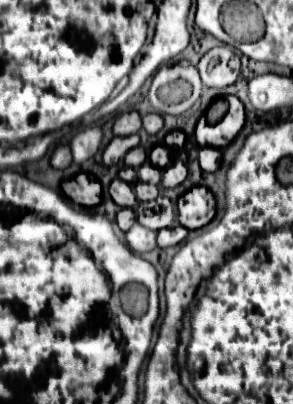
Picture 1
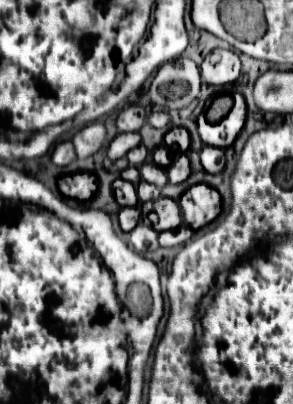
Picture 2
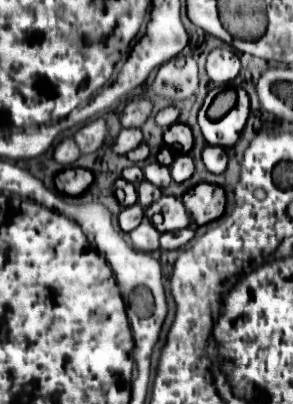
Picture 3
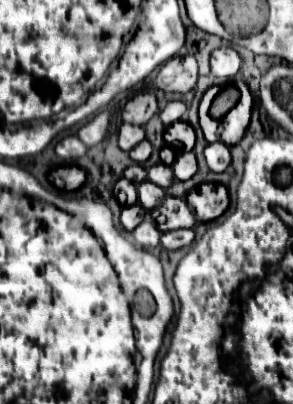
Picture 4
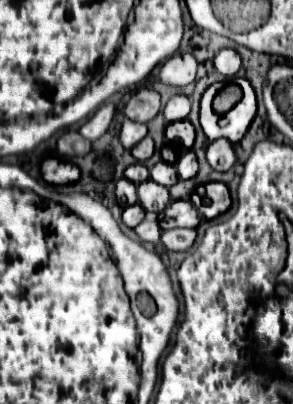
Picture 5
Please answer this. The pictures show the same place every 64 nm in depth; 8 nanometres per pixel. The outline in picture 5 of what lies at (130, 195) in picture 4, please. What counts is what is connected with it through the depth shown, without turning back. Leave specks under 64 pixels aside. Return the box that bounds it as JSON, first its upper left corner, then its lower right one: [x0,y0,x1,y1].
[116,178,138,208]

